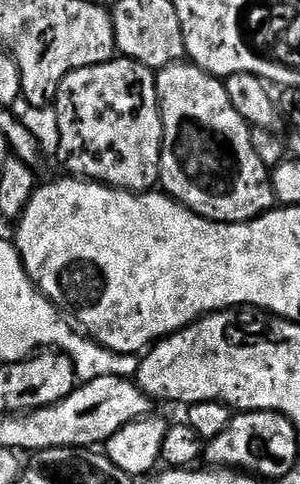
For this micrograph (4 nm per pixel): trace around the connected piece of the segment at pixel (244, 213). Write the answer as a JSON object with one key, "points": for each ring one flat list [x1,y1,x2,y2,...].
{"points":[[176,63,166,65,164,69,158,70,157,84,159,87,159,110,163,116,163,150,161,151,161,167,159,168,159,185,162,192,171,197,174,201,180,201,185,208,201,215,210,221,224,221,230,225,237,225,240,221,252,221,255,217,260,217,263,213,276,208,277,202,273,183,271,182,272,170,265,163,261,163,257,150,253,147,251,138,252,128,241,115,237,115,232,101,229,99,229,91,226,84,220,78,214,77,211,73,206,73,203,69,198,69,196,65,190,63]]}

